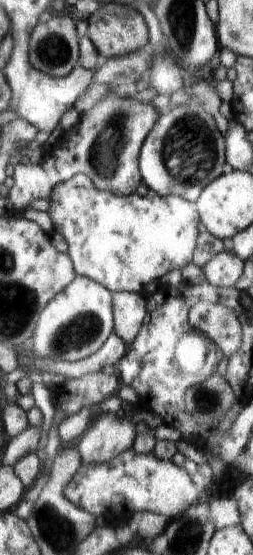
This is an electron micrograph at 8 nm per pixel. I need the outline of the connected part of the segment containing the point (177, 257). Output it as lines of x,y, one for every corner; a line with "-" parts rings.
77,173
69,181
62,182
53,189
49,200
48,214
53,230
63,235
68,244
68,253
73,259
78,274
93,279
115,291
141,292
151,280
165,276
177,266
183,268
191,263
191,256
198,240
200,213
195,204
180,196
163,197
154,193
146,196
130,194
121,196
101,191
85,173

